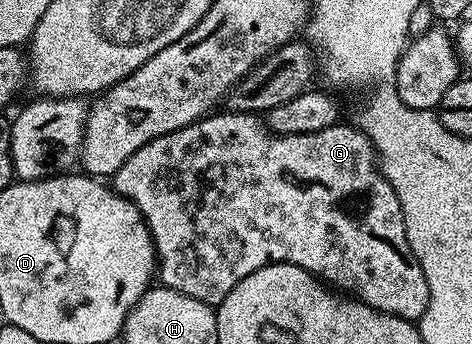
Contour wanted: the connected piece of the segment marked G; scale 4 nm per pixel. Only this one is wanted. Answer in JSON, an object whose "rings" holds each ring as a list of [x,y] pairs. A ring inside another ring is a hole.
{"rings":[[[218,110],[209,116],[204,116],[197,120],[194,124],[184,126],[180,130],[176,130],[172,134],[164,134],[155,140],[149,140],[144,146],[140,146],[140,150],[136,150],[136,154],[132,154],[132,158],[128,158],[124,162],[124,166],[120,166],[120,170],[116,170],[112,177],[112,187],[115,192],[119,192],[121,196],[136,205],[140,210],[140,214],[144,218],[144,222],[150,231],[150,237],[154,240],[154,250],[156,253],[156,272],[160,277],[161,283],[165,287],[172,290],[180,290],[184,294],[188,294],[192,298],[200,298],[200,302],[216,306],[228,294],[228,290],[232,290],[232,286],[236,286],[236,282],[240,282],[240,278],[248,278],[248,274],[252,274],[252,270],[260,270],[260,266],[268,266],[269,264],[298,264],[304,270],[308,270],[313,276],[317,276],[319,280],[327,285],[333,286],[335,289],[341,290],[343,293],[349,294],[357,299],[364,301],[368,306],[372,306],[377,312],[387,312],[393,316],[399,316],[405,320],[417,321],[424,314],[424,310],[430,301],[428,294],[428,282],[424,278],[424,270],[420,270],[420,262],[416,262],[416,258],[412,254],[412,246],[408,246],[408,234],[404,230],[404,214],[400,210],[400,198],[396,198],[396,190],[392,190],[392,186],[388,182],[388,178],[384,178],[381,168],[378,166],[376,153],[374,151],[374,143],[362,132],[361,128],[351,126],[349,128],[345,122],[333,124],[330,128],[325,128],[319,132],[312,134],[288,134],[287,136],[278,136],[266,127],[263,117],[252,112],[231,112],[229,110]]]}

